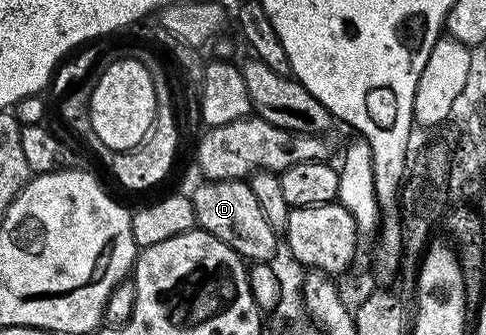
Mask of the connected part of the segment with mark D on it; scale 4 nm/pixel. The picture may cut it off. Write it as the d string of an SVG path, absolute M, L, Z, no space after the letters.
M203 180L201 184L195 187L190 197L197 228L228 243L228 247L236 250L247 262L273 262L273 257L278 253L278 245L280 249L280 237L272 231L272 227L268 227L268 219L264 219L264 211L260 211L260 203L252 193L249 180Z

